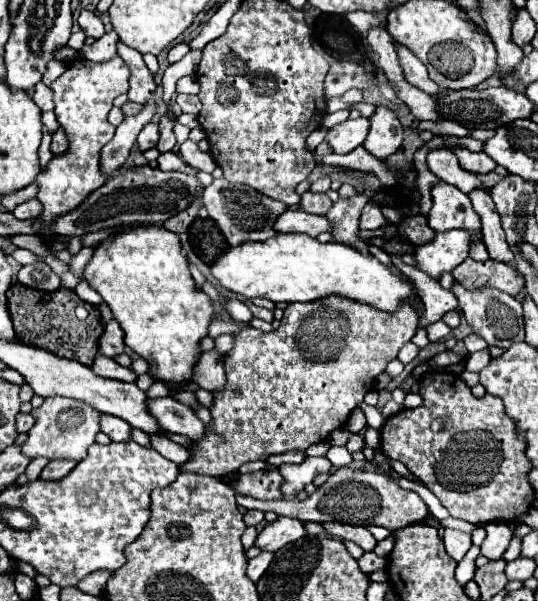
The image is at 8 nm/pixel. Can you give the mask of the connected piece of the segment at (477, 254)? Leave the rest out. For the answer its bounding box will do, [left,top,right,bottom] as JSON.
[470,236,488,260]

